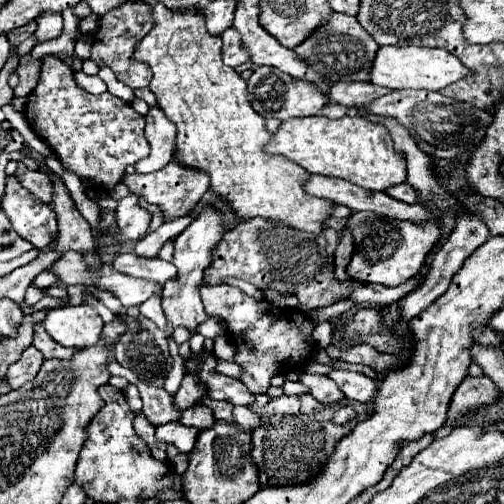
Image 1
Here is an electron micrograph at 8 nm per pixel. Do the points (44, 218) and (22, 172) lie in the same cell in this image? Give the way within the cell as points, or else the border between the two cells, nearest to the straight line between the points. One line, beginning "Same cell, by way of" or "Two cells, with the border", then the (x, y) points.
Two cells, with the border (14, 176), (26, 190), (29, 190), (36, 198), (39, 198), (40, 202), (52, 204)

